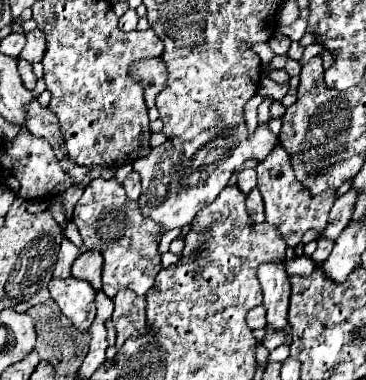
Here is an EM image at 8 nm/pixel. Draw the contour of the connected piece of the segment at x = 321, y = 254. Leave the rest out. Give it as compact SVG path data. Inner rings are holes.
M318 240L318 248L316 248L316 252L312 254L312 260L314 260L316 264L322 264L322 262L330 256L332 246L334 246L334 242L330 242L330 240Z

